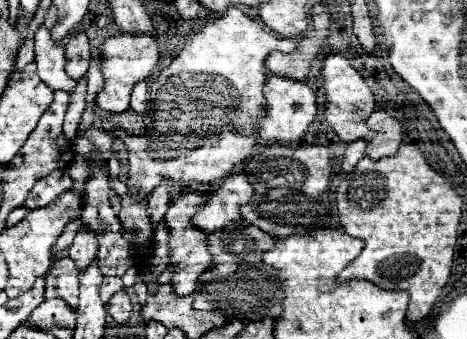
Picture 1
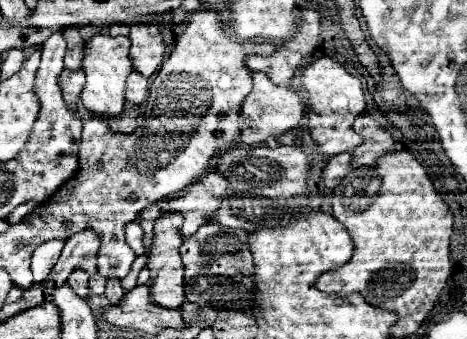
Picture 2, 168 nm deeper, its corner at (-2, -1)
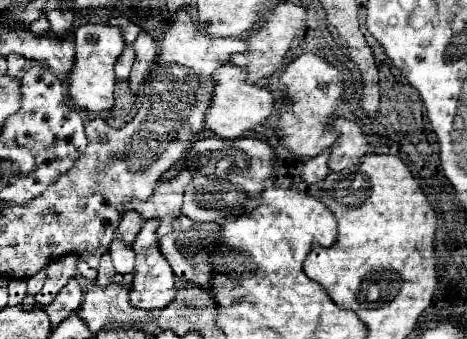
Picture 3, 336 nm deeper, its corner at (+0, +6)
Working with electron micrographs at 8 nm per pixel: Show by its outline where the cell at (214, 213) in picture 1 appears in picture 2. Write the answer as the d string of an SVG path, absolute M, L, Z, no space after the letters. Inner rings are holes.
M211 172L207 182L195 182L187 186L187 190L177 198L159 202L159 208L161 212L179 212L185 218L179 234L187 238L193 236L201 224L205 224L205 214L211 214L217 208L217 198L225 196L227 186L229 182L221 174Z

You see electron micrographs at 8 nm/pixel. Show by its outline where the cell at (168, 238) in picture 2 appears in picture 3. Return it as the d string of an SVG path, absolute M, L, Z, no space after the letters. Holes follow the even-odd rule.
M147 219L135 239L135 243L131 245L133 251L137 253L137 261L135 261L135 279L133 279L133 289L131 289L131 305L133 307L141 307L141 309L163 309L165 305L169 305L169 301L173 301L177 289L175 289L175 273L171 269L171 265L167 263L167 259L163 257L163 253L159 251L159 243L157 243L157 227L159 227L159 219Z

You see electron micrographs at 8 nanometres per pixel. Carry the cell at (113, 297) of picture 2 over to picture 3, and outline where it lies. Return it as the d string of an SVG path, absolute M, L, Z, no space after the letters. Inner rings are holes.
M105 255L105 257L101 259L101 265L99 265L97 271L99 271L99 275L97 275L97 285L99 285L99 287L109 287L109 285L113 283L115 273L117 273L109 255Z

